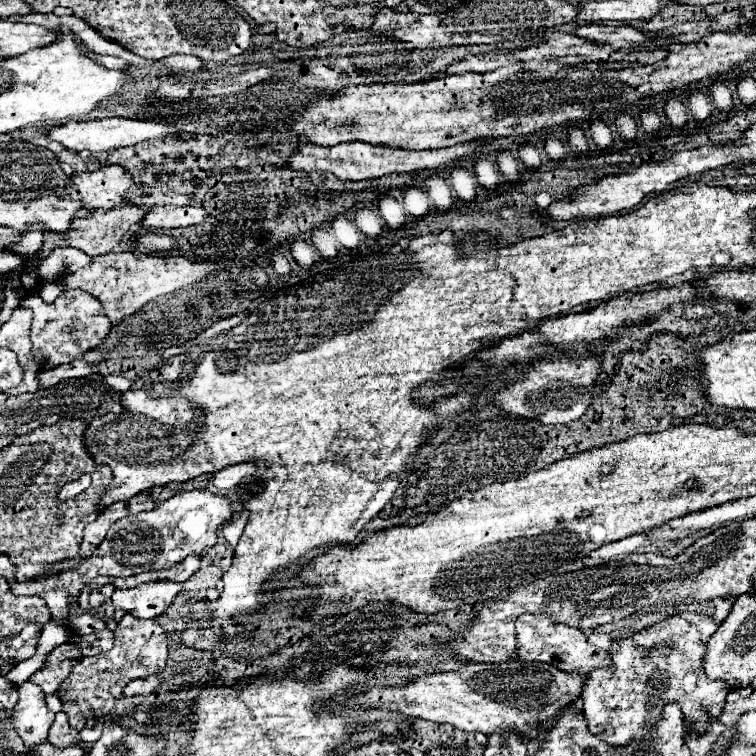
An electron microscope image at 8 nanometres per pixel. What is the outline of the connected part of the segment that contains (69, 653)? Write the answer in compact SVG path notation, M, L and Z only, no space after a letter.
M72 642L60 644L48 654L44 668L40 668L30 676L30 682L38 684L46 694L58 694L60 684L68 678L68 674L80 662L80 658L82 658L82 652L76 644Z

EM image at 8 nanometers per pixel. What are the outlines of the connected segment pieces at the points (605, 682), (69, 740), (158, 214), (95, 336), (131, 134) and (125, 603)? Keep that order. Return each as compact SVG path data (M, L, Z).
M684 612L658 622L632 638L614 642L610 648L614 666L600 668L584 678L582 700L588 730L614 748L626 746L650 736L654 724L660 720L662 708L676 702L682 708L688 728L694 734L704 734L708 724L720 720L726 694L730 692L728 686L718 680L708 680L702 668L706 642L716 628L718 624L712 616Z
M58 712L56 714L56 720L50 728L50 736L48 740L54 744L54 746L60 746L60 748L66 748L66 746L74 746L74 744L82 744L80 738L78 738L78 732L68 724L68 716L64 712Z
M152 206L142 220L146 228L174 228L200 224L206 216L202 206Z
M68 290L62 292L54 302L46 304L40 296L26 296L20 306L30 308L34 312L34 320L32 320L32 358L38 364L38 368L42 370L50 370L56 368L60 364L72 362L76 358L84 358L84 354L92 348L96 348L98 344L102 344L102 340L108 336L108 332L112 330L112 324L108 320L108 316L104 314L104 308L100 304L100 300L96 300L94 296L80 292L80 290Z
M102 118L102 120L72 120L62 126L50 124L48 134L52 140L60 142L68 150L88 150L88 152L112 152L126 146L136 146L144 140L174 136L178 130L174 124L164 124L158 120L130 120L130 118Z
M158 580L128 590L114 590L112 594L112 602L116 608L114 620L120 620L128 612L138 618L156 618L170 606L170 602L176 598L182 586L184 586L182 582Z

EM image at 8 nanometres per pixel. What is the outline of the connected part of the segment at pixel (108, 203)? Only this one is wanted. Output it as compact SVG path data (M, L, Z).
M116 164L102 166L98 172L82 172L70 178L70 194L76 200L84 200L88 210L114 208L124 202L124 194L132 186L132 174Z

